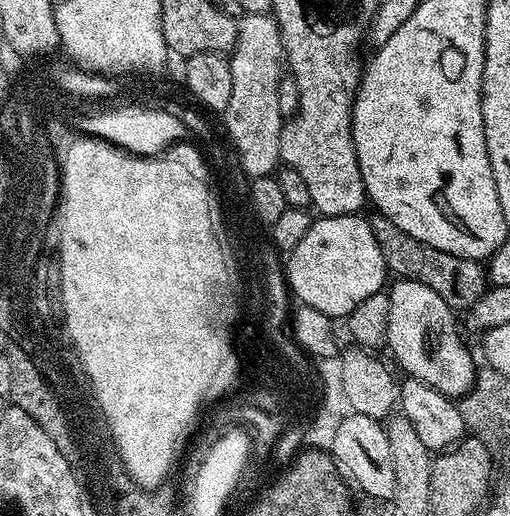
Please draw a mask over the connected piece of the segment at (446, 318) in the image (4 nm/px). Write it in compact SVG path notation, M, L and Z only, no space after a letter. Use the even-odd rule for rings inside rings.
M413 280L395 281L396 285L390 288L388 297L390 298L390 322L388 323L387 351L392 351L394 359L400 363L400 368L411 379L426 382L434 390L438 390L444 396L461 398L471 390L475 382L478 369L477 362L472 361L472 356L468 353L468 348L464 345L464 340L460 337L460 332L456 329L457 313L430 286L422 286L422 282Z

